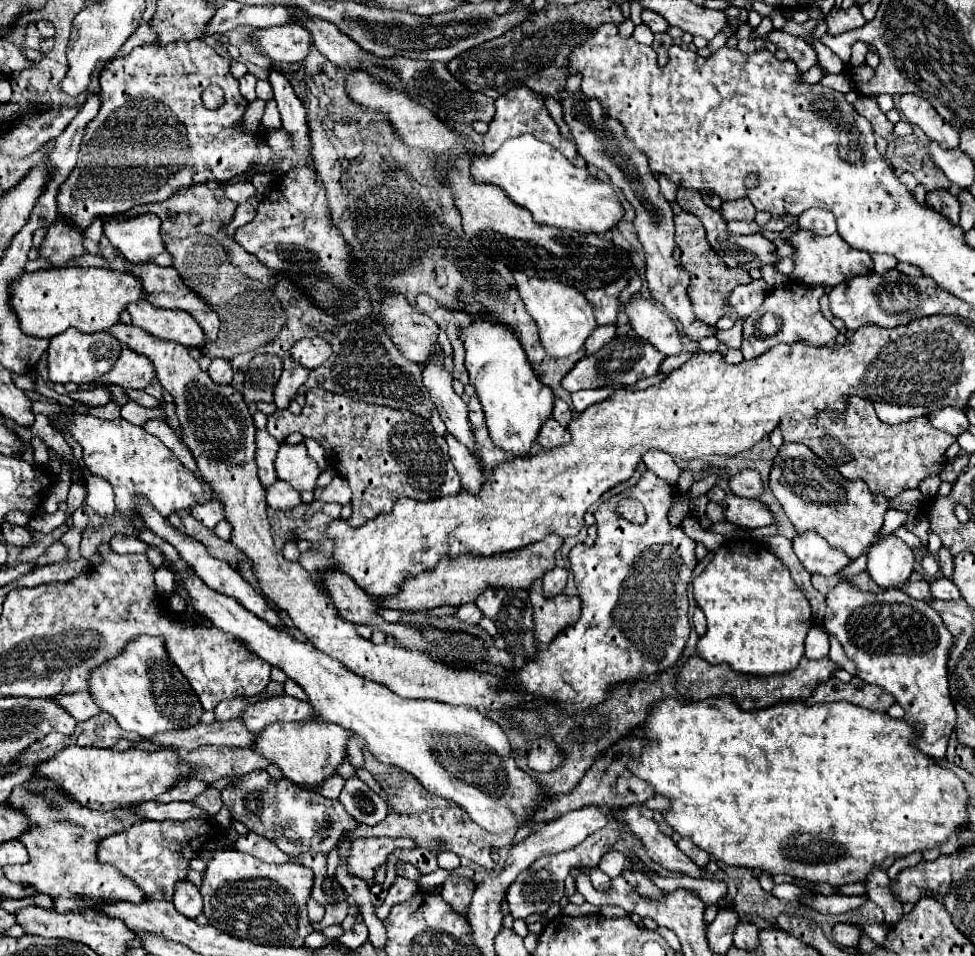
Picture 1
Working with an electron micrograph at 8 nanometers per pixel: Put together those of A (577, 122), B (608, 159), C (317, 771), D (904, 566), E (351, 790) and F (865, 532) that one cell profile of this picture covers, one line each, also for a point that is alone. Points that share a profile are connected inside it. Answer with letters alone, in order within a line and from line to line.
A B
C
D
E
F

